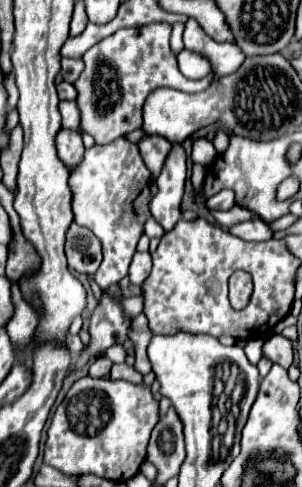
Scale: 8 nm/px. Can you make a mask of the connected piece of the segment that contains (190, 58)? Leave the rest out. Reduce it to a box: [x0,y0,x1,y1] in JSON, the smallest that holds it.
[177,50,209,80]

